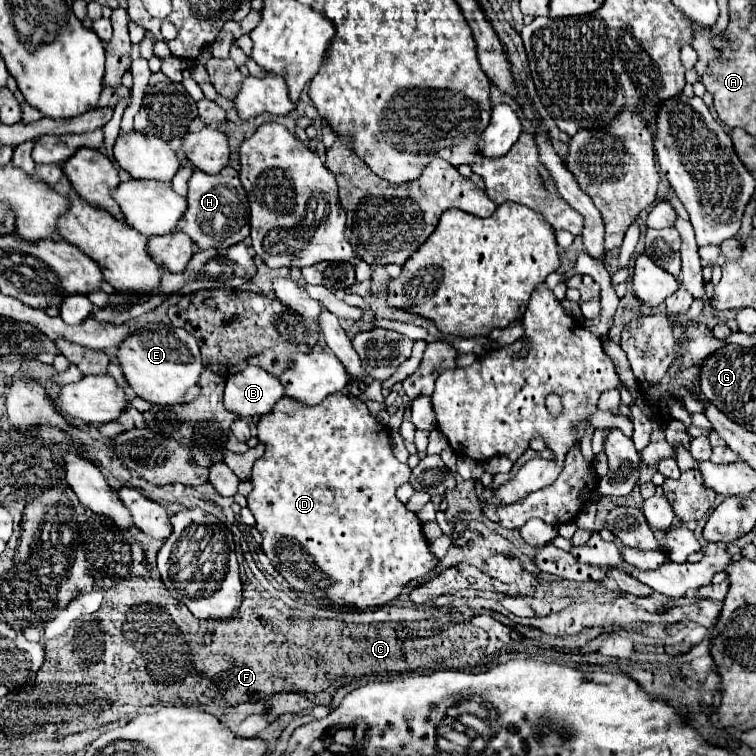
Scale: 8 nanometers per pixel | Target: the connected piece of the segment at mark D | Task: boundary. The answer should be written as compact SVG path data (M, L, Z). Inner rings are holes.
M334 392L330 394L324 402L316 404L316 406L302 406L300 402L288 400L288 398L280 398L274 408L260 416L258 422L258 440L264 444L266 452L260 460L254 462L254 470L252 470L252 494L248 496L248 508L256 518L256 530L262 534L264 542L262 542L262 550L264 554L270 558L270 562L274 564L274 568L286 578L286 582L290 584L292 590L296 592L310 592L316 594L320 598L328 598L336 604L348 604L348 606L356 606L360 610L368 610L368 608L378 608L378 606L386 606L388 602L392 602L402 588L412 582L422 578L424 574L428 574L436 564L436 556L430 552L428 540L422 532L422 524L416 518L414 512L410 512L398 498L396 498L396 488L402 486L404 482L408 482L410 478L410 468L408 464L402 464L396 460L394 452L392 452L392 442L390 442L390 428L382 422L378 422L366 408L364 402L354 402L350 400L346 394L342 392Z

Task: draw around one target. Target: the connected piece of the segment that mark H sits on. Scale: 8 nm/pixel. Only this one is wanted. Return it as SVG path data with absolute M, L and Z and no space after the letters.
M226 166L224 170L212 176L200 170L194 170L192 178L188 180L188 208L186 208L186 214L178 220L176 228L188 234L200 250L208 250L208 248L222 250L248 238L250 208L248 208L246 192L238 178L238 170L234 170L232 166Z

